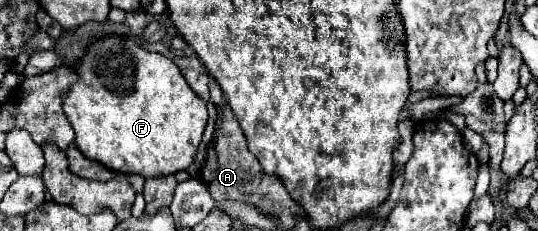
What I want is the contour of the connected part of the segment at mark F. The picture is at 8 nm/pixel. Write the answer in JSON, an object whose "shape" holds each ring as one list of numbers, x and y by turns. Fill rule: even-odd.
{"shape":[[108,36,96,40,80,64,76,66,78,82,66,94,64,114,68,116,74,132,78,150,102,166,120,174,140,174,144,178,170,176,180,170,188,170,194,162,206,128,206,102,198,98,188,82,184,80,178,66,154,52,142,50,132,38]]}

